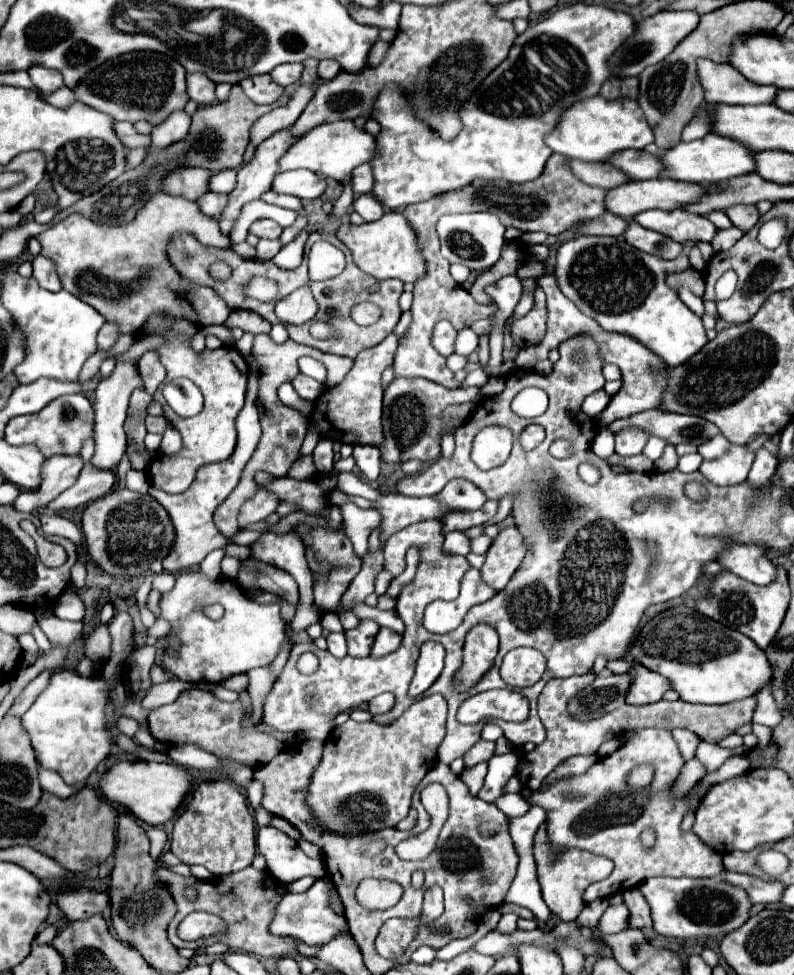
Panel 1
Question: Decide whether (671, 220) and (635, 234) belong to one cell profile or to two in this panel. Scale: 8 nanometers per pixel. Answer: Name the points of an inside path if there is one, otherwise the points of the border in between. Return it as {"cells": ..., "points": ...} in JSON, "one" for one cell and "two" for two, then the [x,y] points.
{"cells":"two","points":[[633,219],[642,227],[664,234],[666,237],[670,237],[670,239],[683,245]]}

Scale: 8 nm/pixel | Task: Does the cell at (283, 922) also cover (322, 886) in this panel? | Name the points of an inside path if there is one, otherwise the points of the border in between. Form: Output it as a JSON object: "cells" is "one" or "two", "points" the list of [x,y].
{"cells":"one","points":[[286,927]]}

